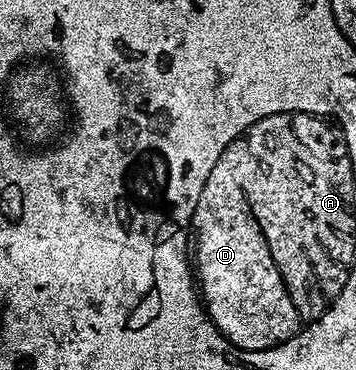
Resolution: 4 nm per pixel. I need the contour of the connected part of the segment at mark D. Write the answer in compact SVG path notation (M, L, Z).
M233 149L221 157L221 165L213 171L209 185L205 185L205 193L200 197L193 212L197 217L197 231L201 233L201 265L195 273L206 313L220 333L240 349L267 350L282 345L303 327L303 317L296 311L283 271L272 258L267 241L254 225L245 201L241 199L241 190L233 181Z

